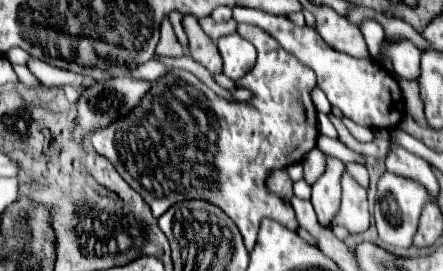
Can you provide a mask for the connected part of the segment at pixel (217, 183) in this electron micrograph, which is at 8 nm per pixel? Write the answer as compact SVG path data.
M237 24L237 34L257 48L257 62L253 70L237 82L241 88L249 88L253 92L253 98L249 102L231 104L211 92L193 74L171 70L151 84L151 90L131 112L119 116L107 128L91 132L91 144L99 154L107 156L123 180L143 196L155 218L159 218L177 202L191 198L207 200L219 206L235 222L245 240L245 246L251 250L255 246L263 218L271 218L297 232L299 224L295 220L293 208L267 188L267 178L273 174L273 170L301 162L303 156L315 148L317 110L311 102L311 90L317 82L315 72L309 66L299 62L293 54L285 52L281 44L275 38L267 36L267 32L259 26Z

